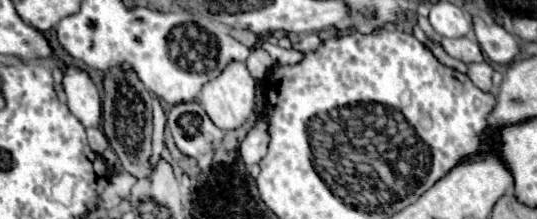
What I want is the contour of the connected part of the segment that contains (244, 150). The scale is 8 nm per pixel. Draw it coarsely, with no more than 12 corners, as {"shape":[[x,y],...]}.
{"shape":[[263,116],[239,146],[245,164],[267,154],[269,118]]}

